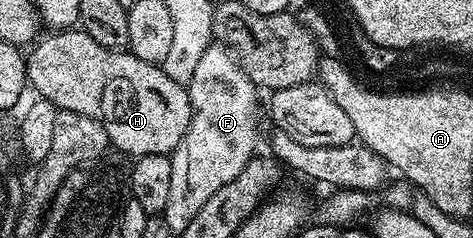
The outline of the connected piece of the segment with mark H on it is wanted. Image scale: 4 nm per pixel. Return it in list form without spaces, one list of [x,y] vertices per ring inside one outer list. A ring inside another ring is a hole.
[[[60,29],[42,39],[26,55],[27,86],[36,90],[35,94],[39,98],[50,101],[61,111],[73,111],[91,119],[99,119],[102,129],[106,129],[109,144],[131,157],[171,156],[192,120],[192,106],[185,84],[171,79],[163,66],[142,61],[127,49],[98,45],[98,41],[94,41],[94,37],[90,37],[83,29]]]

